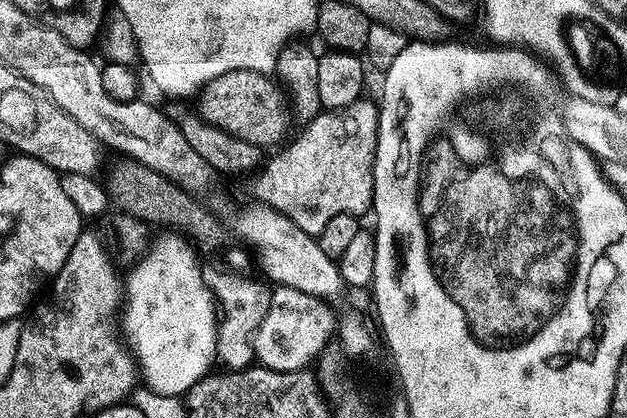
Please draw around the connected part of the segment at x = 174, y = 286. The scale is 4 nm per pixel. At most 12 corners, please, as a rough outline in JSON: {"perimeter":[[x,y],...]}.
{"perimeter":[[168,232],[131,267],[122,328],[147,389],[213,369],[218,306]]}

